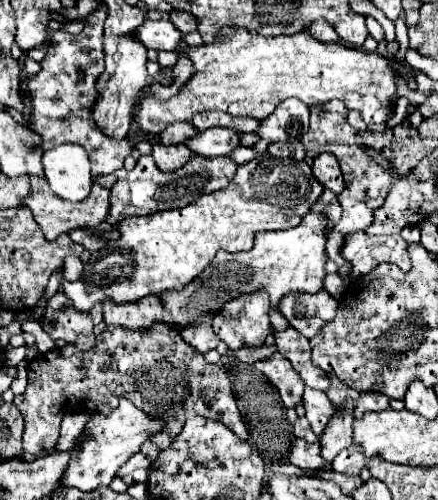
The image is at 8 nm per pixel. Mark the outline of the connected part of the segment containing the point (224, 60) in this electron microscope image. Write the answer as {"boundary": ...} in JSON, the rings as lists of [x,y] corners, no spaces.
{"boundary":[[[225,27],[219,33],[219,41],[203,47],[185,47],[185,51],[197,73],[183,85],[181,93],[167,101],[149,95],[135,109],[135,121],[149,133],[159,135],[169,123],[191,121],[193,115],[203,111],[265,119],[287,97],[297,97],[307,105],[341,99],[347,109],[361,111],[365,123],[385,123],[399,101],[397,77],[405,77],[393,59],[341,43],[319,43],[309,31],[263,37],[245,27]]]}

